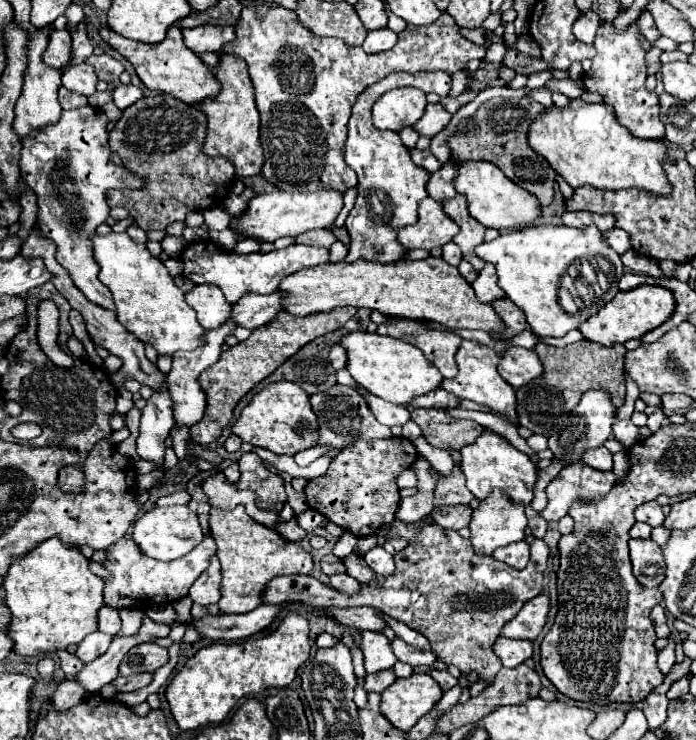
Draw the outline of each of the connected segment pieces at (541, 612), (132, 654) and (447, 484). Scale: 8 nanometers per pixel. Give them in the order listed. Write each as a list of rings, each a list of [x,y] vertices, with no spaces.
[[[546,594],[536,596],[534,600],[524,604],[522,612],[518,612],[518,616],[514,616],[514,620],[506,624],[506,628],[502,628],[500,636],[536,640],[548,620],[548,612],[550,612],[550,598]]]
[[[138,644],[134,646],[120,664],[120,674],[130,676],[138,672],[154,672],[168,662],[168,650],[158,644]]]
[[[454,466],[448,476],[434,472],[436,476],[436,488],[434,488],[434,504],[468,504],[472,500],[470,490],[464,486],[464,474],[460,466]]]

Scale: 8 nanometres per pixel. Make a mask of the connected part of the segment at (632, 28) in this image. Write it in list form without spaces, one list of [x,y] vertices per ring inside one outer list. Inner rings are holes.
[[[602,22],[596,32],[594,46],[598,54],[592,58],[592,68],[584,74],[584,88],[590,92],[600,92],[604,96],[604,102],[612,106],[616,120],[628,128],[636,138],[644,140],[660,140],[664,136],[664,126],[658,118],[660,112],[660,100],[658,94],[650,92],[644,82],[646,82],[646,62],[644,62],[644,48],[640,46],[642,42],[642,32],[636,22],[632,22],[626,30],[618,32],[612,22]]]

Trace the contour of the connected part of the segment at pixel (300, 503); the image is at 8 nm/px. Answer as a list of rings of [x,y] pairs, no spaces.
[[[286,482],[284,486],[286,486],[286,494],[288,494],[288,504],[290,504],[292,510],[296,512],[296,516],[302,514],[302,512],[306,512],[306,510],[308,510],[308,504],[306,504],[304,492],[296,492],[290,482]]]

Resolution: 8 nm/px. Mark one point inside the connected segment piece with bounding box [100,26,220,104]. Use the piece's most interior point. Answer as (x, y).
(167, 67)

